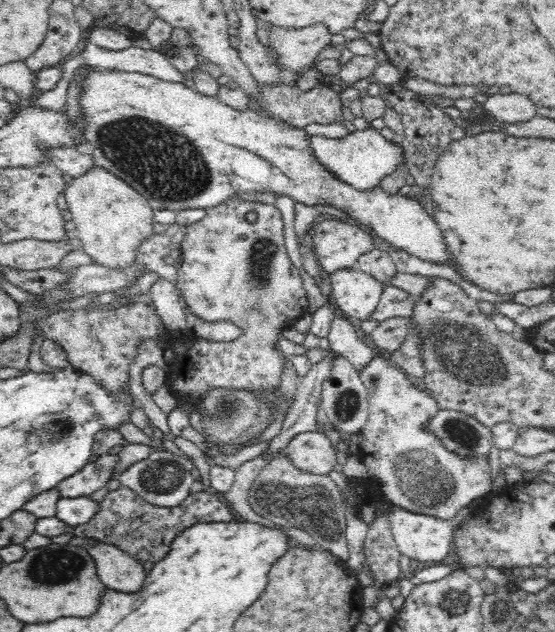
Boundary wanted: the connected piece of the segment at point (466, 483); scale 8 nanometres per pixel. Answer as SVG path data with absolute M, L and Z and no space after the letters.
M377 352L358 374L369 393L369 419L361 430L362 441L358 444L355 455L367 470L366 477L349 478L346 491L341 495L346 502L345 506L349 505L346 509L354 517L362 520L361 508L372 501L382 508L400 507L408 512L450 520L464 507L492 492L492 469L488 455L470 458L460 456L448 450L442 441L428 430L429 420L440 410L433 395L413 385L406 378L406 374L390 364L380 352Z

